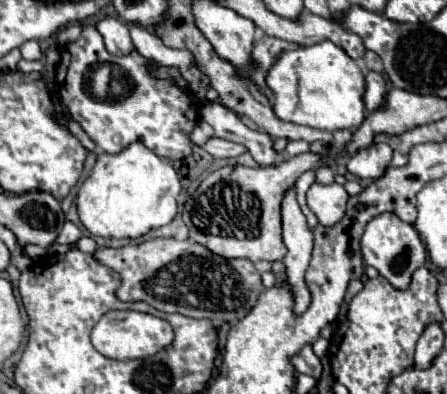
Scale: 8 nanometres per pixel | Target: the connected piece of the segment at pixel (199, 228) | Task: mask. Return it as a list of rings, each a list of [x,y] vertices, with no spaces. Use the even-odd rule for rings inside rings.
[[[308,151],[270,167],[228,165],[216,169],[184,203],[182,219],[190,229],[190,239],[224,259],[242,257],[252,263],[282,261],[286,255],[286,245],[280,237],[280,201],[284,199],[284,193],[294,189],[302,173],[318,171],[320,167],[334,167],[338,161],[338,157],[328,153],[322,155]]]

